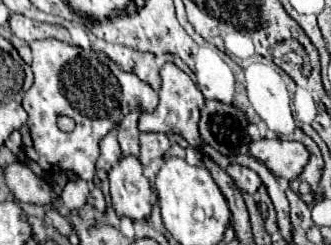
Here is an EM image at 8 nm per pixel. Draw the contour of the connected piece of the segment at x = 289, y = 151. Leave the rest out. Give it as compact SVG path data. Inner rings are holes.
M259 139L249 145L249 153L267 165L267 169L285 181L291 181L301 173L309 161L309 153L299 141L283 139Z

